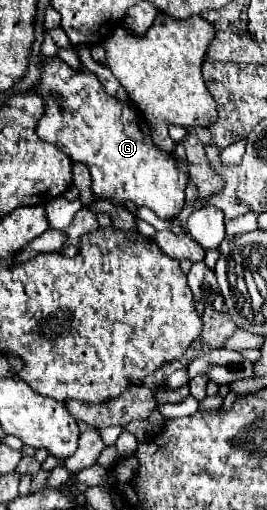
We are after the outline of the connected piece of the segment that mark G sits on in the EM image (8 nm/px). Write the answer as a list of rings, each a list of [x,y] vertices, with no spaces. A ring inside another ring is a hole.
[[[58,58],[46,60],[38,92],[46,102],[46,116],[36,128],[38,136],[66,152],[72,162],[88,166],[94,198],[112,204],[134,202],[136,206],[148,206],[162,220],[174,218],[184,208],[188,164],[156,148],[146,120],[142,116],[138,120],[134,108],[108,96],[92,72],[74,72]]]

